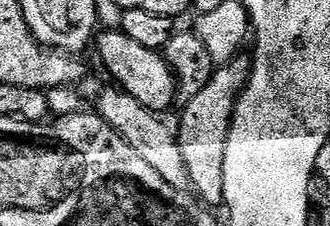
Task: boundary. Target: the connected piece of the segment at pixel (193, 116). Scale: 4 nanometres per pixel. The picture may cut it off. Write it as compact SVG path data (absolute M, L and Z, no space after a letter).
M229 70L226 74L219 75L217 83L214 86L203 87L186 104L185 111L181 114L179 141L183 160L187 164L189 184L192 193L209 208L220 207L225 200L223 192L225 149L229 139L229 129L233 123L235 99L240 95L246 81L246 71Z

